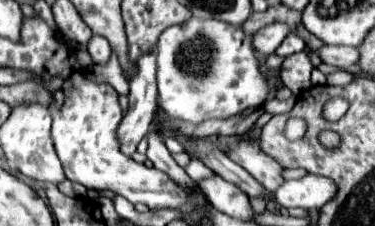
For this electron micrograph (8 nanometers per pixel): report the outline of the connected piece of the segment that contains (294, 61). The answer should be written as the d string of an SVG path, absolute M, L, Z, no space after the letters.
M301 51L301 53L289 55L283 61L283 65L279 69L279 79L295 95L301 95L301 91L307 91L311 87L311 81L309 81L311 71L313 71L313 65L311 65L307 53Z

